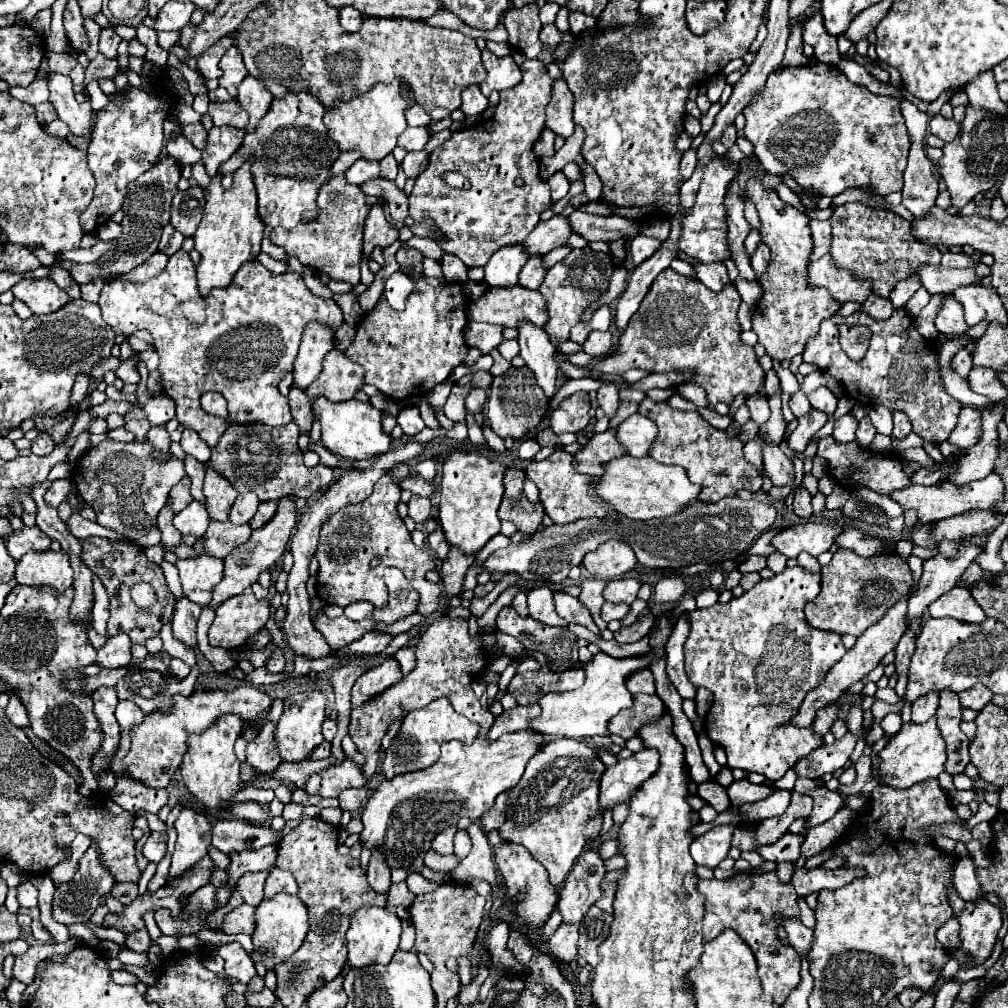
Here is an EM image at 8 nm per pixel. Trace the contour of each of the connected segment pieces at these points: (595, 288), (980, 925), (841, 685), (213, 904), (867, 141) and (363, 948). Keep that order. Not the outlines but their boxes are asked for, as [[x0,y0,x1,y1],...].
[[540,247,614,349],[952,899,1002,963],[790,597,906,729],[154,885,218,939],[744,63,908,197],[346,907,400,967]]

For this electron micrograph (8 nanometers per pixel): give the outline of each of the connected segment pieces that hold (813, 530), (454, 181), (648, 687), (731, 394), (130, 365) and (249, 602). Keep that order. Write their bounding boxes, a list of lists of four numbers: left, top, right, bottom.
[[772,521,842,557],[442,172,470,189],[628,669,656,695],[592,267,766,407],[116,355,140,383],[208,589,270,649]]

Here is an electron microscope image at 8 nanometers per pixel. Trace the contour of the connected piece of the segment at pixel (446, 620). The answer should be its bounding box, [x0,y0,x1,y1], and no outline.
[350,615,494,777]

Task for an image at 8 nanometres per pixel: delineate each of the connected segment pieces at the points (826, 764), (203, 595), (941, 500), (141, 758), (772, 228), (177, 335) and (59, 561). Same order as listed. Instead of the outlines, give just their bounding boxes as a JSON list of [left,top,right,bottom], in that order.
[[796,733,856,779],[176,553,224,607],[890,473,1004,521],[124,685,274,789],[746,171,840,361],[100,251,344,447],[16,551,72,591]]

